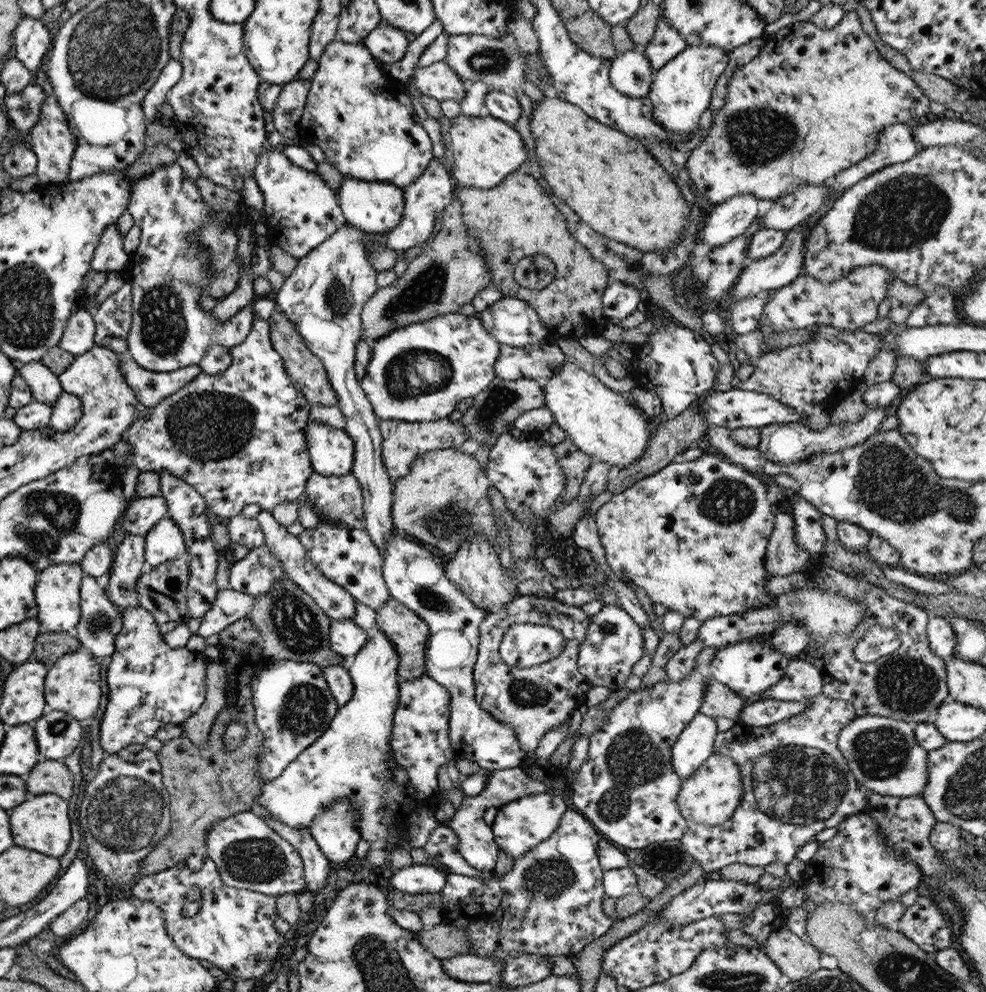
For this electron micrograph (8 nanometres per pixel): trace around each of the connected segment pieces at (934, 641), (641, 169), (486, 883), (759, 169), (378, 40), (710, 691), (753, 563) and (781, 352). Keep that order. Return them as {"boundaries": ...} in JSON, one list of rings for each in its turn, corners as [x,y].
{"boundaries":[[[[929,616],[926,624],[928,647],[935,656],[946,660],[953,656],[956,639],[947,618]]],[[[543,96],[538,102],[533,102],[533,110],[531,110],[531,116],[529,116],[529,131],[531,131],[531,137],[535,140],[535,155],[537,159],[537,165],[541,169],[541,176],[543,185],[548,186],[552,193],[561,199],[583,222],[586,222],[597,234],[606,236],[615,240],[615,242],[621,242],[629,248],[635,248],[639,250],[641,254],[643,252],[661,252],[661,250],[667,250],[667,248],[673,248],[677,242],[679,242],[679,236],[687,224],[687,216],[689,216],[689,209],[687,209],[687,203],[683,201],[679,189],[673,183],[671,176],[663,170],[663,168],[655,161],[655,158],[649,154],[646,146],[642,141],[633,139],[631,136],[627,136],[622,132],[613,130],[605,124],[593,120],[590,116],[587,116],[580,108],[559,100],[559,98]]],[[[567,808],[548,839],[525,851],[502,876],[497,877],[493,870],[485,873],[482,879],[449,873],[440,891],[441,918],[444,917],[445,923],[453,928],[465,930],[470,955],[495,954],[505,958],[525,953],[568,956],[579,952],[615,922],[615,918],[605,916],[601,908],[607,897],[602,890],[603,870],[597,861],[600,840],[593,825],[583,815]]],[[[845,12],[835,27],[821,29],[807,22],[799,22],[789,26],[775,26],[763,36],[764,45],[753,60],[743,64],[729,76],[723,106],[711,116],[707,134],[699,145],[693,148],[685,164],[685,178],[693,182],[697,191],[716,205],[733,196],[749,193],[758,199],[772,200],[787,194],[797,187],[807,184],[819,184],[830,181],[839,171],[867,159],[877,148],[877,134],[893,124],[905,124],[913,118],[919,118],[928,112],[928,98],[923,91],[903,72],[895,69],[877,53],[875,45],[863,31],[855,12]]],[[[382,23],[365,36],[362,44],[375,60],[391,63],[401,60],[410,38],[399,29]]],[[[707,676],[707,690],[705,690],[705,696],[703,696],[703,702],[699,708],[701,714],[713,718],[721,716],[721,718],[733,720],[736,725],[740,724],[739,712],[744,705],[743,698],[729,690],[721,682]]],[[[702,454],[692,461],[674,460],[659,472],[637,480],[630,488],[613,495],[609,502],[601,504],[592,517],[596,524],[599,542],[604,550],[605,563],[615,575],[643,588],[652,603],[657,602],[665,606],[668,611],[679,612],[684,619],[695,618],[702,623],[713,617],[729,616],[733,613],[749,612],[753,608],[769,606],[769,602],[775,600],[775,595],[765,591],[765,584],[771,578],[771,575],[765,571],[765,550],[774,525],[773,505],[768,488],[757,475],[739,465],[729,464],[715,455]]],[[[813,327],[807,342],[774,349],[753,360],[753,373],[739,384],[739,389],[769,394],[771,399],[797,412],[803,426],[817,431],[830,425],[831,410],[861,384],[869,362],[880,352],[881,337],[860,329]]]]}

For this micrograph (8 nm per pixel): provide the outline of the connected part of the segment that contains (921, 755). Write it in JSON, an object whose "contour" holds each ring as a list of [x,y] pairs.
{"contour":[[[881,715],[853,718],[837,734],[837,748],[853,778],[866,790],[897,798],[920,794],[927,776],[927,751],[917,744],[910,723]]]}

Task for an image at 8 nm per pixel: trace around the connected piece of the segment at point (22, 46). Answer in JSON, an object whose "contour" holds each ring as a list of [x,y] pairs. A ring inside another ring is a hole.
{"contour":[[[22,16],[13,31],[13,52],[23,67],[34,74],[37,68],[43,68],[41,61],[51,44],[49,32],[41,20]]]}

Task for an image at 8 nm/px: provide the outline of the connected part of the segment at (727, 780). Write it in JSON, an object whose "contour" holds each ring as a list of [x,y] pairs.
{"contour":[[[711,753],[693,774],[682,781],[676,796],[676,804],[679,813],[686,821],[717,825],[729,820],[741,800],[741,794],[741,773],[733,763],[733,759]]]}

